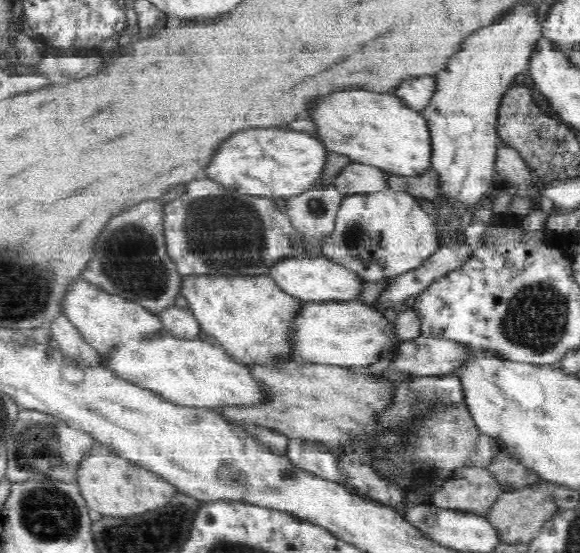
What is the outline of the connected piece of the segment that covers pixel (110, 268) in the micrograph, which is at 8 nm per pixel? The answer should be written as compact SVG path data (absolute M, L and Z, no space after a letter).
M142 201L120 215L112 217L108 225L102 229L100 237L95 240L94 259L90 259L82 270L79 280L96 287L104 294L117 295L118 297L137 301L144 307L154 312L162 311L162 308L174 304L176 295L181 293L184 277L178 274L174 260L168 256L165 237L165 204L158 201Z

